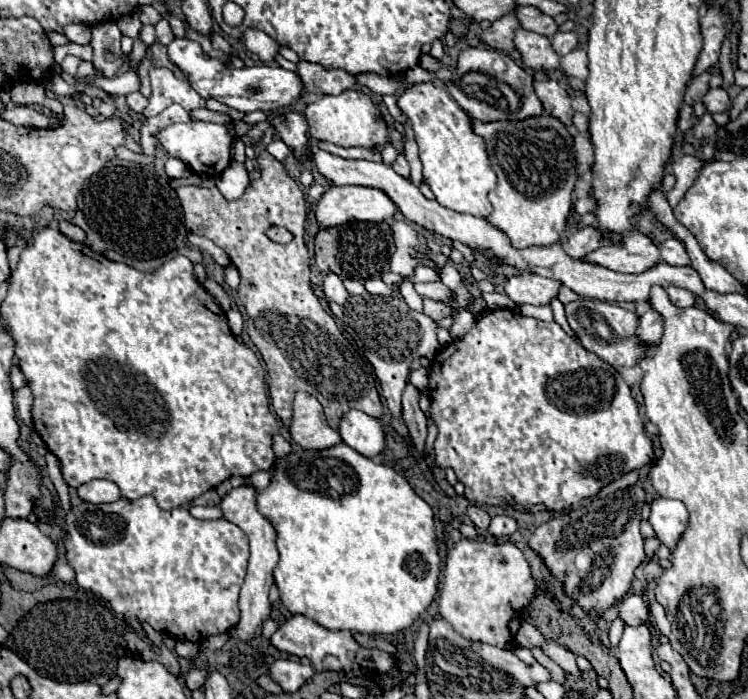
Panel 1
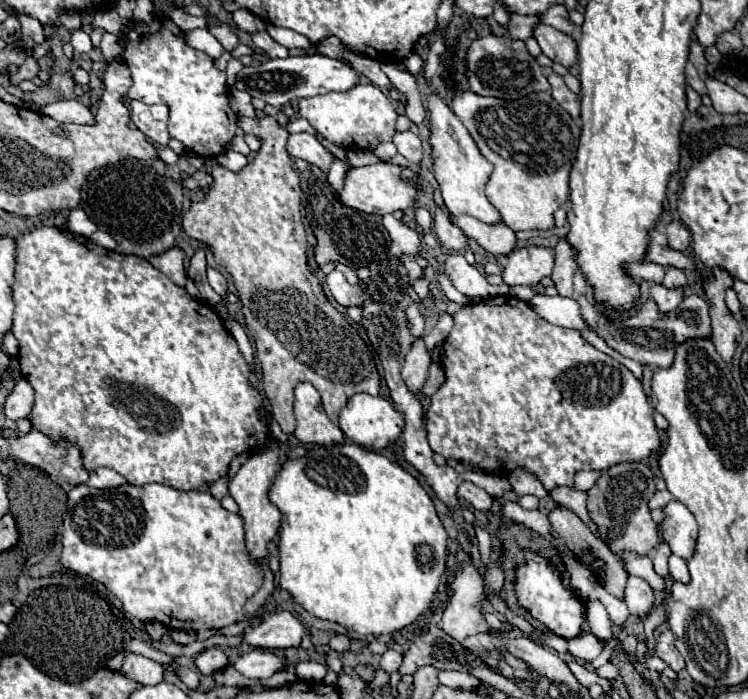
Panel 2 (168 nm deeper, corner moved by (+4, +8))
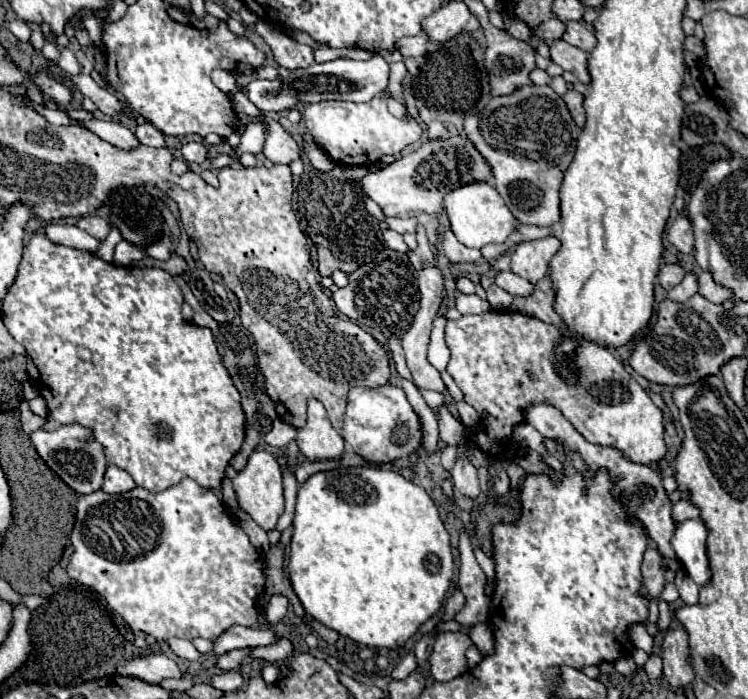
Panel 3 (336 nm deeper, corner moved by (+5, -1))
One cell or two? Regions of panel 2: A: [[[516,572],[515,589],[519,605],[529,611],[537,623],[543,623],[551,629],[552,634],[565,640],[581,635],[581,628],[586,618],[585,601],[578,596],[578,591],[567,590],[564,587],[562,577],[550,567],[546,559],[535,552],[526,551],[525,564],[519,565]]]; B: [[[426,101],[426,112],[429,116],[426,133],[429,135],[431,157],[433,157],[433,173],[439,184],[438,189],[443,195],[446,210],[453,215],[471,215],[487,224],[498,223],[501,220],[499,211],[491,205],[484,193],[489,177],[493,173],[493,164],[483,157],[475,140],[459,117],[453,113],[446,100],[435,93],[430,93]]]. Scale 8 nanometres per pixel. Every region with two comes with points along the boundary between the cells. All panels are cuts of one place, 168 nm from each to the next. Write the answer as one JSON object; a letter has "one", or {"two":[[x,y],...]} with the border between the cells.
{"A":"one","B":"one"}

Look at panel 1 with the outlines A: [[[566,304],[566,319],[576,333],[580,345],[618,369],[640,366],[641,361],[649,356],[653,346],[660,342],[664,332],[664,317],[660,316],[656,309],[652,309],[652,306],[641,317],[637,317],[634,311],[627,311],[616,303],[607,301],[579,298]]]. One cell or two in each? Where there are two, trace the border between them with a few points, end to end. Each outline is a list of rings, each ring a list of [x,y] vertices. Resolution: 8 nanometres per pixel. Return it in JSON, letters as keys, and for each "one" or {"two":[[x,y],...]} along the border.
{"A":{"two":[[640,317],[635,327],[635,333],[652,347]]}}

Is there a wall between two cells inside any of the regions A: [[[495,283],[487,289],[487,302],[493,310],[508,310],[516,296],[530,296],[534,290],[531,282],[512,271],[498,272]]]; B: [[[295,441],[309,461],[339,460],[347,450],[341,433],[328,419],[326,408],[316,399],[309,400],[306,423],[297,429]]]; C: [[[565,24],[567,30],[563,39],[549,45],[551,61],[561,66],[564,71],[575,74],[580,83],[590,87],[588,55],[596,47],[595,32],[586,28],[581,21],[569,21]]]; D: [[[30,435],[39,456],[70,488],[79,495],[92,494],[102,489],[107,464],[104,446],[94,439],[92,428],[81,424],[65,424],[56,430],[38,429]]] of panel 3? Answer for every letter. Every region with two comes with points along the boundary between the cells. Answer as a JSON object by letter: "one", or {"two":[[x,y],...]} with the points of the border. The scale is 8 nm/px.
{"A":{"two":[[495,283],[505,289],[515,296]]},"B":"one","C":{"two":[[563,40],[576,46],[588,53]]},"D":"one"}

